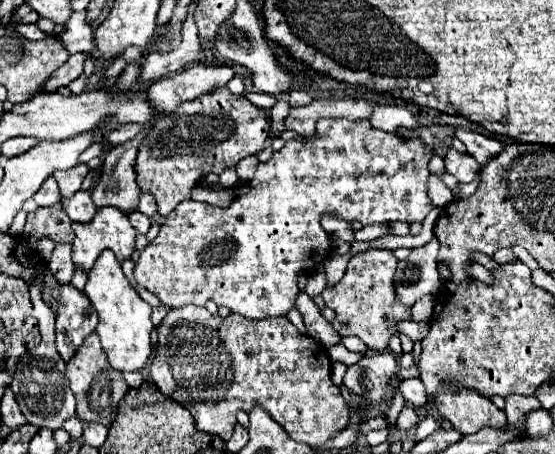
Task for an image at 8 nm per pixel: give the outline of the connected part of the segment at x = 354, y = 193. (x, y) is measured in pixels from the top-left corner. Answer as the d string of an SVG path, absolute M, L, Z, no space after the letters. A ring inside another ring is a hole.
M336 117L336 119L320 119L316 123L316 135L314 137L304 137L304 141L292 139L288 141L280 151L274 151L274 155L266 163L258 163L254 179L250 181L248 193L242 193L230 203L226 209L222 207L204 207L204 203L190 203L190 199L182 201L162 223L160 233L154 241L150 241L142 251L140 257L134 265L134 279L138 285L146 287L150 293L154 293L166 307L184 307L184 305L206 305L206 301L214 301L218 307L228 307L232 313L240 313L248 319L266 319L266 317L276 317L276 315L286 315L296 301L298 295L298 279L302 275L308 275L312 269L320 267L326 257L332 253L332 239L330 235L322 229L320 219L324 215L344 219L348 223L360 221L362 225L372 225L372 223L392 223L392 221L424 221L424 217L432 211L432 201L426 193L426 179L430 175L428 171L428 161L432 157L432 151L424 147L420 139L400 139L396 133L386 133L380 129L374 129L370 121L348 121L346 117Z

